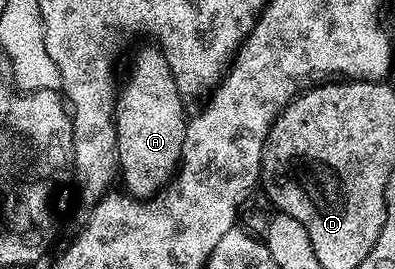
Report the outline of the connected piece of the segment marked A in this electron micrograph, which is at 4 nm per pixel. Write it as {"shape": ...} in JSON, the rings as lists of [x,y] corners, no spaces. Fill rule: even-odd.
{"shape":[[[160,47],[145,48],[133,60],[133,69],[125,80],[125,85],[120,85],[115,96],[113,109],[113,121],[117,131],[117,162],[119,165],[119,180],[124,191],[132,196],[135,192],[141,192],[141,200],[147,200],[157,195],[170,180],[173,179],[181,162],[177,155],[177,148],[183,150],[185,141],[185,116],[186,101],[181,95],[179,86],[171,74],[171,66],[167,62],[165,53]]]}

